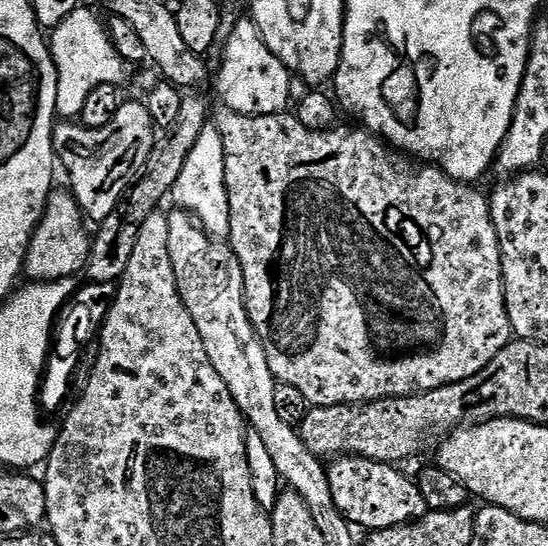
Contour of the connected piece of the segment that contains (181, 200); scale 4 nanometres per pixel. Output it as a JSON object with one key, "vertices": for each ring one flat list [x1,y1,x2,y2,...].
{"vertices":[[239,19,221,52,218,92,231,109,218,108,215,112,213,109,212,122,208,122,201,131,199,141,184,162,184,169,181,170,170,196,177,203,175,205,181,211,193,215,211,237,217,240,228,239,242,267,246,312,259,342,264,346,268,370,272,370,275,381,279,385,287,384,288,387,295,388,307,400,307,405,320,408,341,404,370,404,380,399,417,396,419,392,431,392,445,384,464,382,480,374,480,370,484,370,484,366,488,366,488,362,492,362,492,358,496,358,496,354,500,354,500,350,504,350,512,340,502,281,500,242,496,226,490,217,489,199,485,195,482,197,474,189,477,187,467,187,470,189,466,192,466,232,461,232,457,218,445,216,446,208,440,201,418,196,418,192,438,192,441,188,455,187,455,180,441,168,429,162,415,162,409,155,387,146,379,137,361,127,335,126,329,132,313,132,300,126,297,115,290,113,289,116,282,112,290,100,292,74,284,66,284,62,280,62,280,58,276,58,276,54,268,50,253,20]]}

